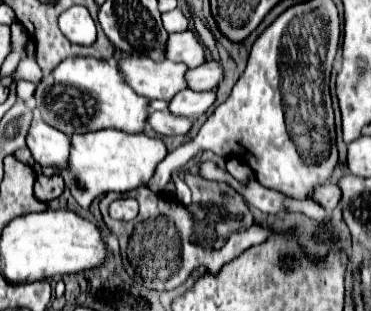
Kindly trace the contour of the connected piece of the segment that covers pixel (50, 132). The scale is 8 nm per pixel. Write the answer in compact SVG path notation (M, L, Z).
M40 117L32 119L28 129L26 147L40 165L66 165L70 155L70 141L64 133L54 127L48 127Z

